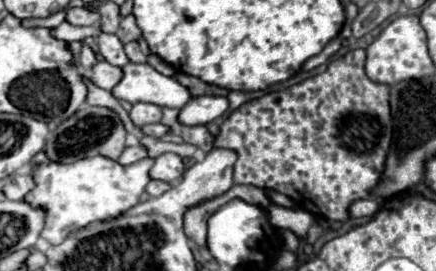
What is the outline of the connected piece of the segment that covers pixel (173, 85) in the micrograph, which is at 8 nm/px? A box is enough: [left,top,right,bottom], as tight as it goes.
[113,63,191,109]

